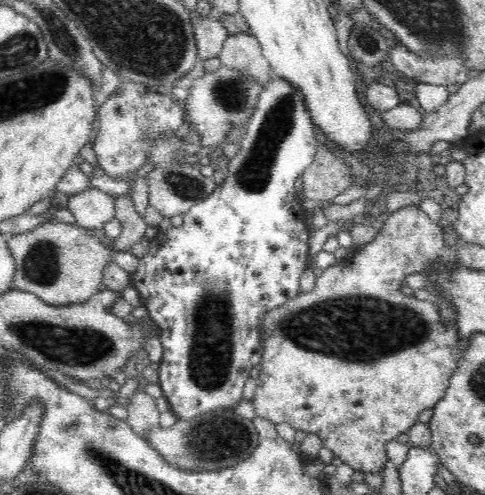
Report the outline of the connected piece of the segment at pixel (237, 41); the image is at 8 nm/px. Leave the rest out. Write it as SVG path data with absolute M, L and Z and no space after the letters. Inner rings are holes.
M253 33L229 34L219 58L226 68L239 70L241 74L247 72L261 84L271 80L272 65L264 58L262 47Z

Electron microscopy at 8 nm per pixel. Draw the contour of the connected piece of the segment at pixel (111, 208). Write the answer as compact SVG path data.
M94 187L69 195L66 203L67 209L74 215L77 224L87 229L104 229L105 224L110 222L112 217L116 217L115 197Z

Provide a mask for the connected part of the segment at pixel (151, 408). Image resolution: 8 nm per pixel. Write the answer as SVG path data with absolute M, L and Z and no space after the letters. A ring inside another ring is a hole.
M142 389L130 396L127 407L127 422L141 438L146 440L149 431L159 424L160 412L156 406L156 399L146 394Z

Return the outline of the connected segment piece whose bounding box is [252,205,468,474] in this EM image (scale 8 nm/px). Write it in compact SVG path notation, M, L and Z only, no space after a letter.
M418 205L402 207L388 218L383 217L383 221L383 227L371 242L358 247L355 252L351 252L345 258L323 270L322 274L317 277L315 287L310 292L302 292L298 298L263 314L262 320L259 322L264 352L261 360L262 370L260 375L255 378L257 386L252 400L259 418L264 418L274 425L288 423L297 433L316 434L324 446L332 450L335 456L341 458L344 464L348 464L355 471L373 472L374 474L380 474L384 470L386 460L389 460L386 455L386 444L401 434L408 433L412 426L419 423L418 417L426 408L434 408L444 398L450 377L456 372L458 362L464 356L464 348L468 344L468 341L460 344L459 330L456 324L449 325L440 316L440 309L431 301L418 300L416 297L411 297L409 294L406 296L402 292L402 284L404 284L406 276L420 275L445 251L444 233L442 233L440 225L435 224Z

